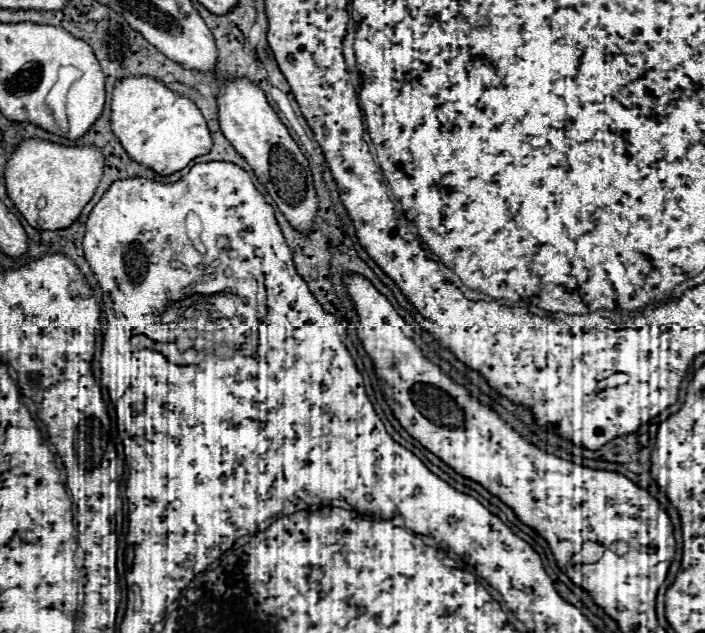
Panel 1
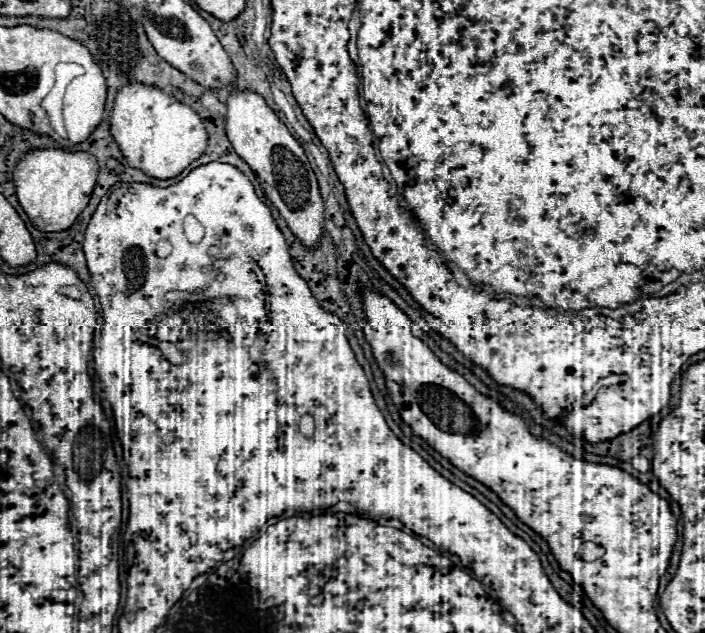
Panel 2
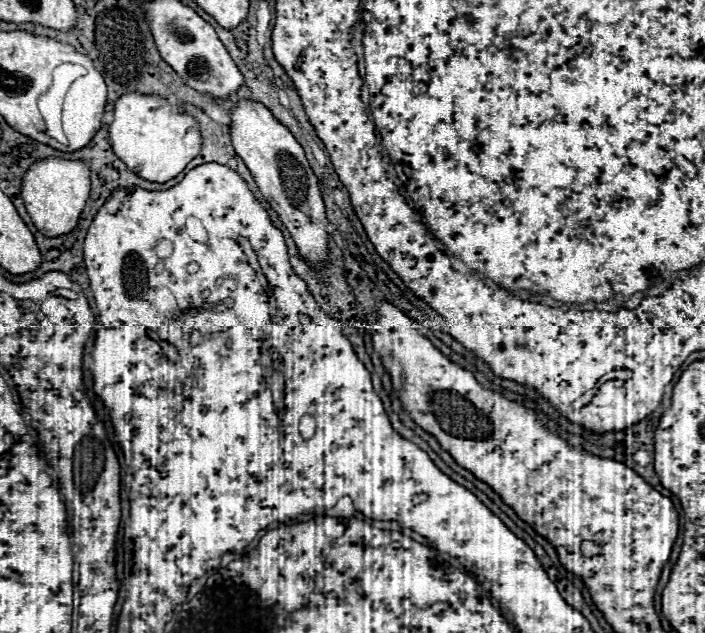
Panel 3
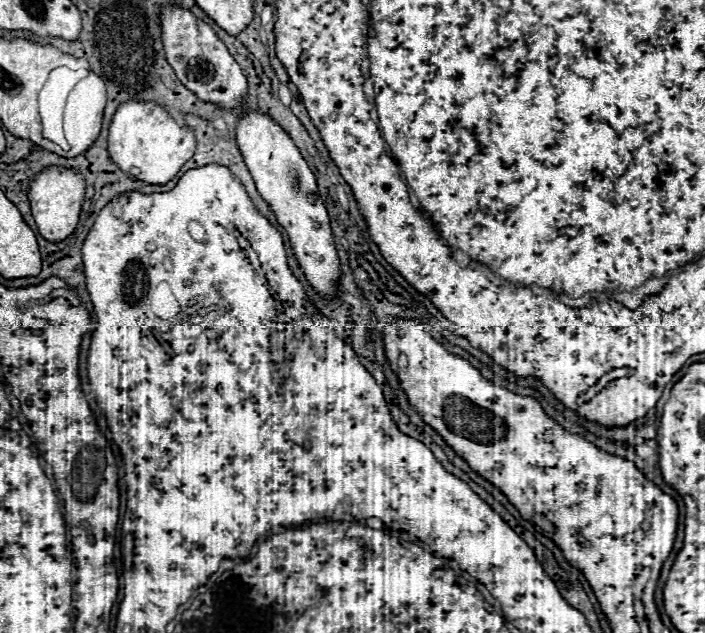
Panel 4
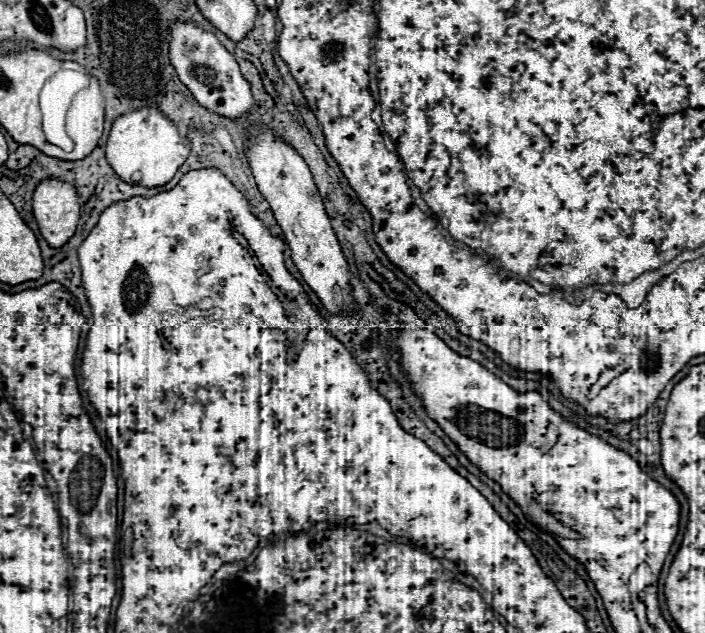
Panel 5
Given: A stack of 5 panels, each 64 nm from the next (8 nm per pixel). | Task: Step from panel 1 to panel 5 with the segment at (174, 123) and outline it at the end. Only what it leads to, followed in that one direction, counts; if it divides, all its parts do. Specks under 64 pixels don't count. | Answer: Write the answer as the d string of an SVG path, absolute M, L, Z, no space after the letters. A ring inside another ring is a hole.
M140 108L116 118L106 144L106 158L112 170L128 184L140 184L144 188L164 186L184 164L190 154L190 142L182 138L176 126L164 118L156 108Z

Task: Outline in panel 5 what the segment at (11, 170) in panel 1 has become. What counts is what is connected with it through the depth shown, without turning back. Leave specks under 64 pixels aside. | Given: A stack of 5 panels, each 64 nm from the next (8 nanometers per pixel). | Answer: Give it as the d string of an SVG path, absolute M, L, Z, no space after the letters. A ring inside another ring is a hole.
M44 180L32 198L38 228L52 248L62 248L76 232L80 204L76 188L60 180Z

